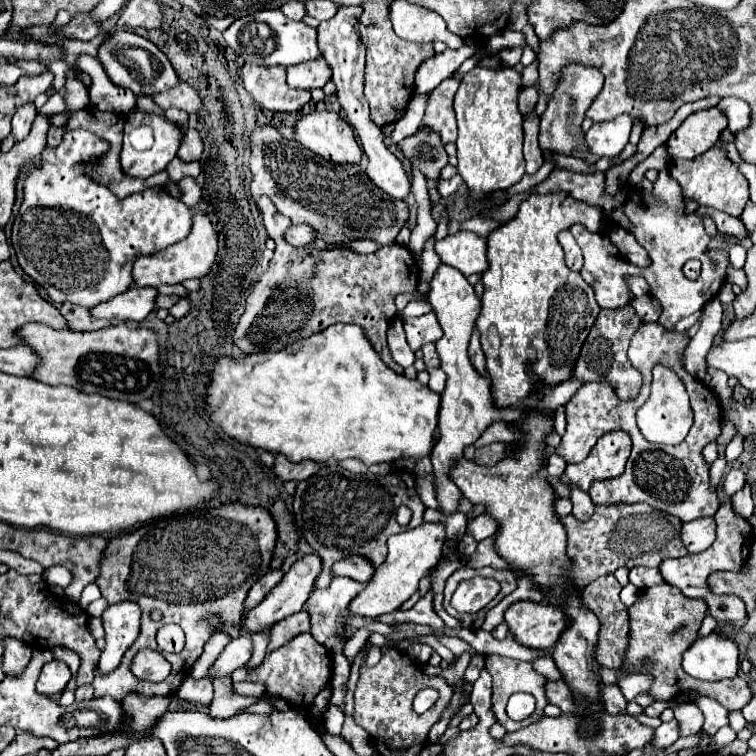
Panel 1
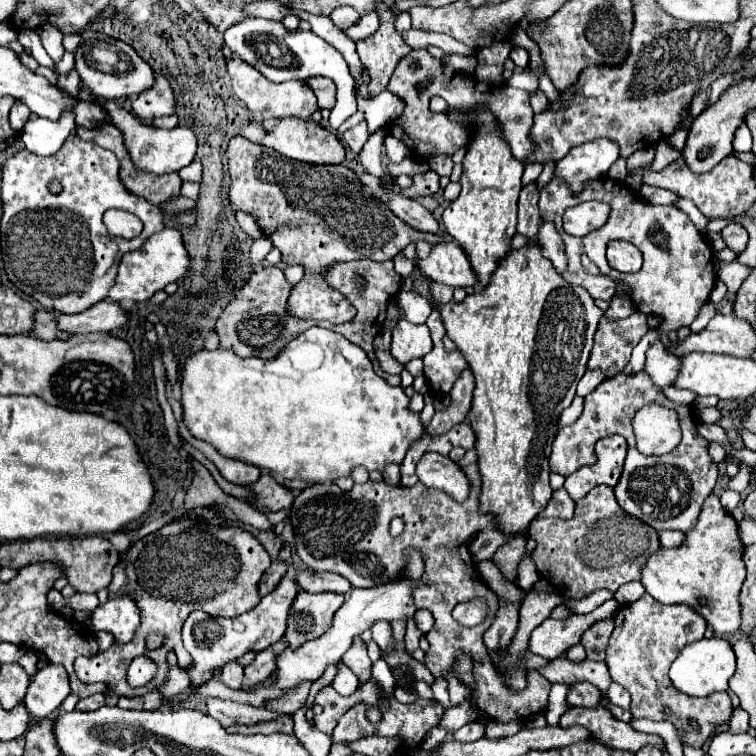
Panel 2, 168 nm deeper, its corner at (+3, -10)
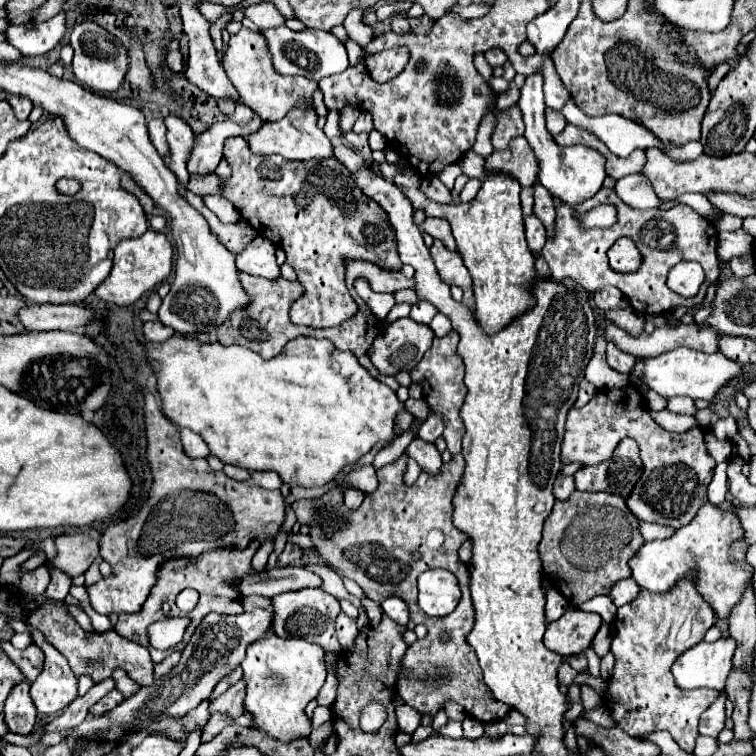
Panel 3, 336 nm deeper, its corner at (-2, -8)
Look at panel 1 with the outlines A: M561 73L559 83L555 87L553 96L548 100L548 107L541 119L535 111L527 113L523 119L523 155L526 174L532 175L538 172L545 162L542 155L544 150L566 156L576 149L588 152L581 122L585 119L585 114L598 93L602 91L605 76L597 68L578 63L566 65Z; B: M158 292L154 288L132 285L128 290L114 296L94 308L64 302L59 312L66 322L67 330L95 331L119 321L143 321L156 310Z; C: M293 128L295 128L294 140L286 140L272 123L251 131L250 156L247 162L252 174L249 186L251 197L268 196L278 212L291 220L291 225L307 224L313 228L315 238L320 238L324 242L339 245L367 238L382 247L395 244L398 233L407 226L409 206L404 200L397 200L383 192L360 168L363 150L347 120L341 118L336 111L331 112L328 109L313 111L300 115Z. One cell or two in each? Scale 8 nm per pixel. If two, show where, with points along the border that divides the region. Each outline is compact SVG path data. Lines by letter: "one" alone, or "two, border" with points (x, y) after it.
A: two, border (540, 119), (537, 143), (542, 151)
B: two, border (89, 309), (89, 313), (95, 318), (108, 319), (111, 322)
C: two, border (294, 140), (323, 158), (337, 163), (358, 164)

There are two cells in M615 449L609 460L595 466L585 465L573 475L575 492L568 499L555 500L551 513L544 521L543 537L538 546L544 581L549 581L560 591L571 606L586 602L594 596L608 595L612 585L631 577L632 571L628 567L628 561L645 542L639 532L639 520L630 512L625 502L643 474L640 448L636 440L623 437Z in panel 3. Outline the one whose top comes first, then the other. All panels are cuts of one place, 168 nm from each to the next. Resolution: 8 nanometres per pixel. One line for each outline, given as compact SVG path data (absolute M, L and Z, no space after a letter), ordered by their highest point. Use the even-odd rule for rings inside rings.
M620 438L612 458L596 464L584 466L574 474L575 491L609 492L627 499L638 479L643 474L643 462L636 440Z
M575 491L568 499L555 500L548 518L544 521L539 554L543 565L544 581L549 581L571 606L586 602L598 595L608 595L612 585L631 577L630 558L638 552L644 538L639 532L639 520L626 506L625 499L609 492Z

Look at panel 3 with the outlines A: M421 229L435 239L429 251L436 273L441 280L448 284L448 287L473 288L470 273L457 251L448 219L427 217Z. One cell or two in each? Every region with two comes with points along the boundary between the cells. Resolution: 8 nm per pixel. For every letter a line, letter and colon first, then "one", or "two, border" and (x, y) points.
A: two, border (435, 240), (437, 239), (449, 250), (456, 251)

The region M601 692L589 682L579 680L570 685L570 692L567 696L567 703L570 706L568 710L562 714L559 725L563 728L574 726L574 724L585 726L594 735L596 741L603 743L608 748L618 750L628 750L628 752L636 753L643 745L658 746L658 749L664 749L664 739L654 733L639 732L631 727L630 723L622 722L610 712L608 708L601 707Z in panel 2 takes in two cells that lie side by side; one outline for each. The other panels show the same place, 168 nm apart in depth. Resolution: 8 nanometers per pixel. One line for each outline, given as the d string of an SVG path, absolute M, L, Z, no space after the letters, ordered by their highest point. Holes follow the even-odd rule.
M579 680L570 685L570 692L567 696L569 706L580 706L592 709L601 707L601 692L589 682Z
M570 706L562 714L559 725L567 728L574 724L588 728L594 735L594 739L608 748L634 753L643 748L643 745L653 745L658 746L658 749L664 749L664 739L660 735L635 730L630 723L618 720L614 713L605 707L592 709Z

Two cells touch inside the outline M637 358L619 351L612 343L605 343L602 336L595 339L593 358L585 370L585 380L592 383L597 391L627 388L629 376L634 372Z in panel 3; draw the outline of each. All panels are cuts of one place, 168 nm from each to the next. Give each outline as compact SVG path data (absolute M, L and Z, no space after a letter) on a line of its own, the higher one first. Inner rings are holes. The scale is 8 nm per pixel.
M598 336L595 339L593 358L591 358L585 370L585 380L592 383L597 391L607 392L608 390L627 388L631 384L627 374L619 374L608 366L606 361L605 339Z
M607 343L606 361L608 362L608 366L619 374L627 374L628 377L632 376L636 360L636 357L619 351L619 348L615 348L612 343Z

